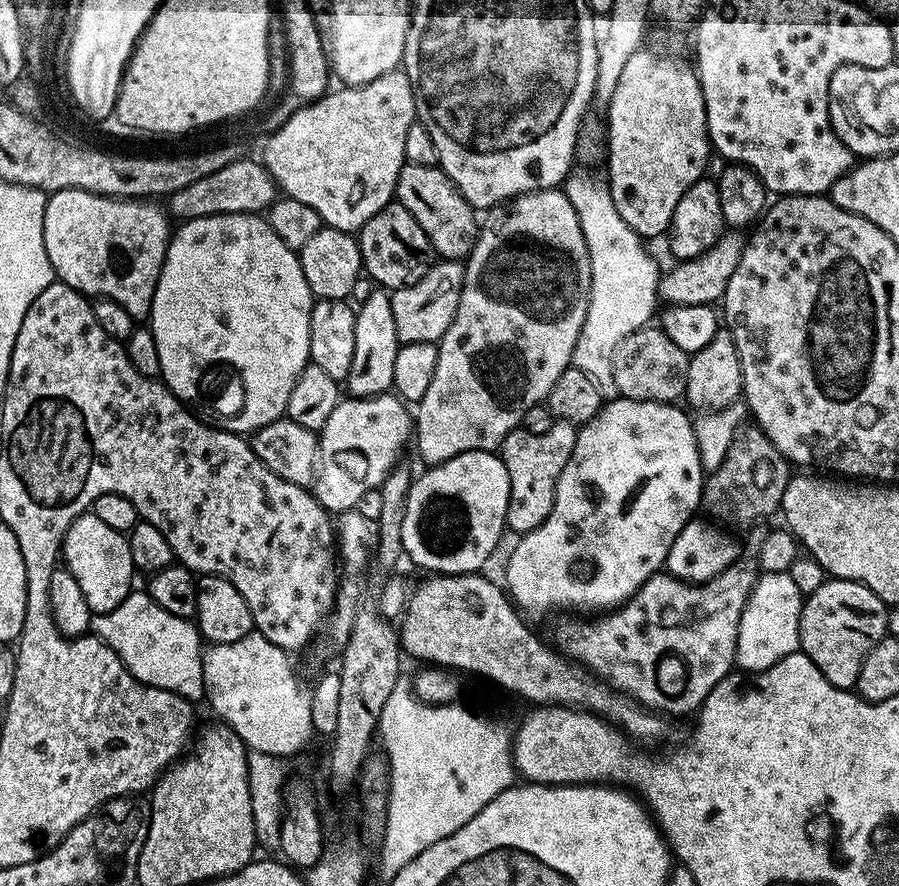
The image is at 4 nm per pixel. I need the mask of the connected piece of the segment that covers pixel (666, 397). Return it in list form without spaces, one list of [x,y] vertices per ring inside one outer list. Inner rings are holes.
[[[659,326],[634,330],[634,334],[622,338],[622,342],[618,342],[618,350],[614,350],[614,386],[617,397],[663,404],[679,401],[686,390],[689,359],[689,353],[670,342]]]

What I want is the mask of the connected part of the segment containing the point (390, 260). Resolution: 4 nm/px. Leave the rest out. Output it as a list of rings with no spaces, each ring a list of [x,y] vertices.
[[[399,202],[387,204],[382,210],[378,210],[378,214],[370,218],[370,222],[360,227],[358,239],[360,263],[367,279],[384,290],[405,288],[418,282],[431,270],[437,259],[430,238],[426,238],[426,230],[418,226],[414,214],[410,214],[410,210],[406,210],[406,206]]]

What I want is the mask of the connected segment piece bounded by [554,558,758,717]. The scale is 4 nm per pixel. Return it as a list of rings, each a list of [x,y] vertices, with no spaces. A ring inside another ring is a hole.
[[[741,558],[736,563],[730,565],[726,570],[722,570],[722,574],[718,574],[714,578],[710,578],[704,584],[687,585],[684,581],[676,576],[667,574],[657,574],[651,576],[642,587],[639,588],[634,595],[627,600],[626,603],[619,605],[615,610],[605,611],[597,620],[564,620],[556,628],[556,640],[554,644],[557,649],[569,660],[583,666],[591,671],[593,676],[608,684],[613,690],[623,693],[625,696],[631,697],[637,703],[644,705],[645,708],[657,713],[672,716],[684,716],[687,712],[695,713],[700,705],[704,703],[704,699],[710,694],[710,690],[714,690],[714,686],[718,686],[718,682],[722,682],[733,671],[736,664],[736,643],[738,642],[738,622],[742,618],[742,610],[746,606],[746,602],[752,593],[752,587],[758,579],[758,564],[755,559],[747,560]]]

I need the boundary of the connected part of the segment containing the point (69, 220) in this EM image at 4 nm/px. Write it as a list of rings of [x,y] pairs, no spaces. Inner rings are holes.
[[[77,188],[51,193],[42,234],[55,279],[89,298],[113,300],[133,318],[147,317],[170,239],[169,213],[156,204],[148,198],[99,196]]]

